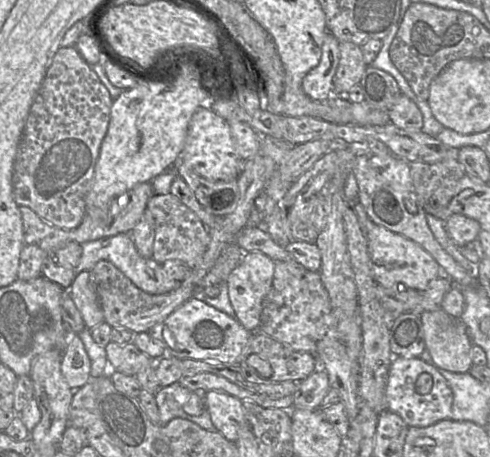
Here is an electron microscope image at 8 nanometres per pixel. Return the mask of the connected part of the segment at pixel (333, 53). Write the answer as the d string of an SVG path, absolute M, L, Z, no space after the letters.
M327 33L319 64L302 80L302 90L311 100L326 101L332 95L333 78L340 60L339 43L336 37Z

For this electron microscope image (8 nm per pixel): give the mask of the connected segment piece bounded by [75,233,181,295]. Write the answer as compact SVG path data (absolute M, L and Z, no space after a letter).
M120 233L115 236L88 241L82 246L82 256L78 266L75 268L76 274L90 271L99 261L105 260L113 263L138 288L153 295L166 294L178 288L181 284L181 281L171 279L167 275L161 263L157 263L152 258L143 257L135 247L129 233Z

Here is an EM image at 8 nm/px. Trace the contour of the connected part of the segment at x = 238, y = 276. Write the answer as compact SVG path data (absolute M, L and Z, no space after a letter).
M245 252L241 262L226 280L228 297L235 311L235 318L250 332L257 332L259 328L263 305L272 287L275 266L276 261L262 252Z

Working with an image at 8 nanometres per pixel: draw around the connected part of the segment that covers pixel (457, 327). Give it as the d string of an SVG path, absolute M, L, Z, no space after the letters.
M444 310L428 311L421 314L426 351L420 357L430 361L439 370L456 373L468 372L472 366L470 355L473 346L472 341L466 333L466 325L460 318L448 315Z

